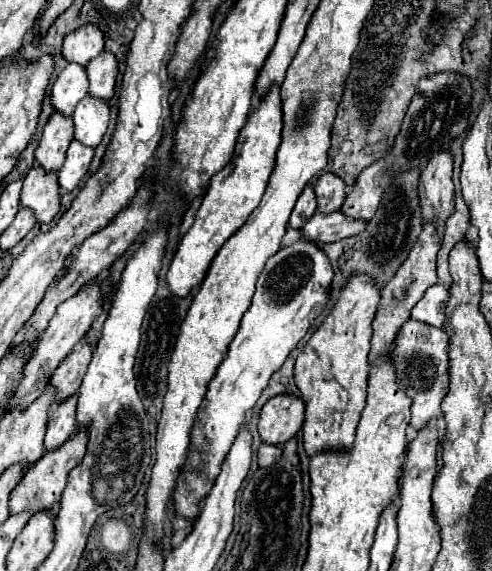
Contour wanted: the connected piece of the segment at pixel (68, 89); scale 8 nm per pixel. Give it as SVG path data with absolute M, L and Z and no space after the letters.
M68 64L56 78L52 86L52 106L66 114L72 116L78 100L82 100L88 94L88 72L80 64Z

